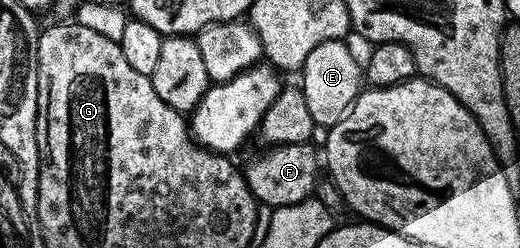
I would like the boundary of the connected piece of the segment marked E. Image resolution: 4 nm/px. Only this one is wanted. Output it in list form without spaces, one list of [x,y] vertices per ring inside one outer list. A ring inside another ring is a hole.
[[[332,38],[321,42],[311,51],[311,56],[299,71],[299,85],[303,96],[307,96],[307,108],[311,111],[314,126],[334,126],[343,120],[363,89],[363,66],[353,55],[348,41]]]

